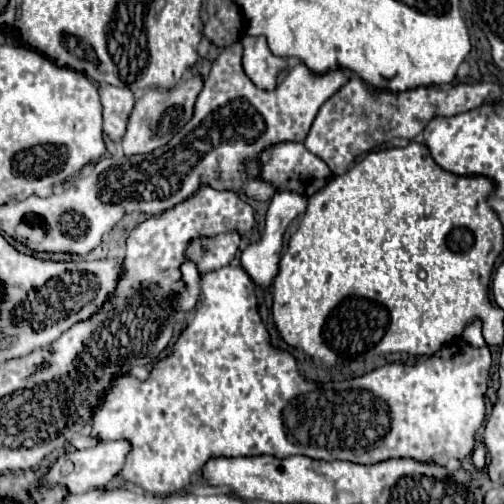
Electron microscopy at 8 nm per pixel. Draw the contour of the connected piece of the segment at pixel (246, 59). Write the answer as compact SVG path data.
M244 36L240 40L244 54L242 54L242 68L246 76L262 90L276 88L276 76L280 70L288 68L286 58L274 56L266 44L264 36Z

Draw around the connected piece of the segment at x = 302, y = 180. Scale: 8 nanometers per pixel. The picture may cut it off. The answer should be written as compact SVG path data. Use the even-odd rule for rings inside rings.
M278 142L272 144L268 148L264 148L258 156L260 162L260 178L268 184L272 184L276 190L290 190L290 192L298 192L302 196L312 196L318 190L322 190L328 180L334 176L332 170L328 168L328 164L314 156L312 152L308 152L308 148L302 142Z

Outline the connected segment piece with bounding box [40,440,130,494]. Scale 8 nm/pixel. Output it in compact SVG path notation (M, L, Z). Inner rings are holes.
M128 440L98 442L94 448L66 452L64 456L60 456L56 460L56 464L50 468L46 478L40 480L40 482L62 482L64 486L68 486L68 490L74 490L76 494L80 494L82 490L92 490L92 488L98 488L98 486L106 486L122 470L128 452L130 452L130 442Z

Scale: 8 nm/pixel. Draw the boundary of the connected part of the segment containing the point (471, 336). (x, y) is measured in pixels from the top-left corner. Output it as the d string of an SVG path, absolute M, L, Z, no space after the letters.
M478 319L470 323L464 329L461 338L468 344L475 347L486 346L485 340L482 335L482 322Z

